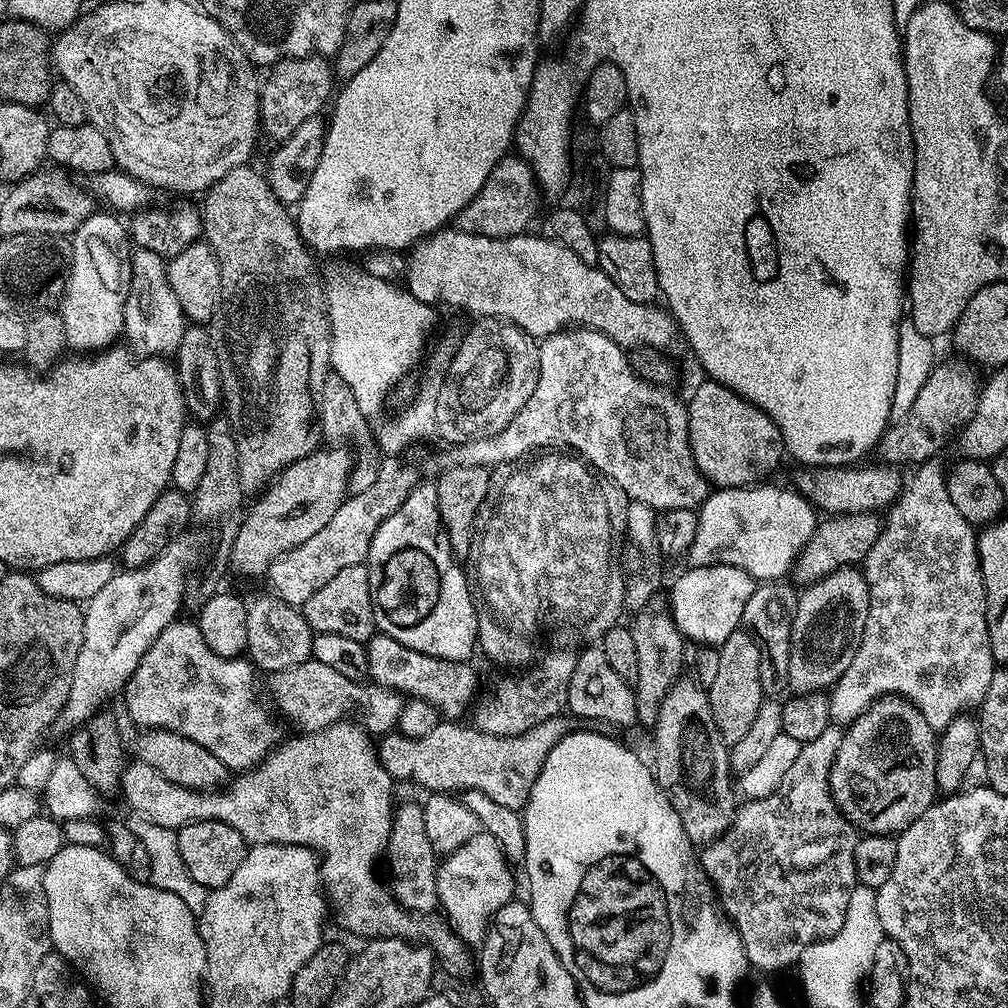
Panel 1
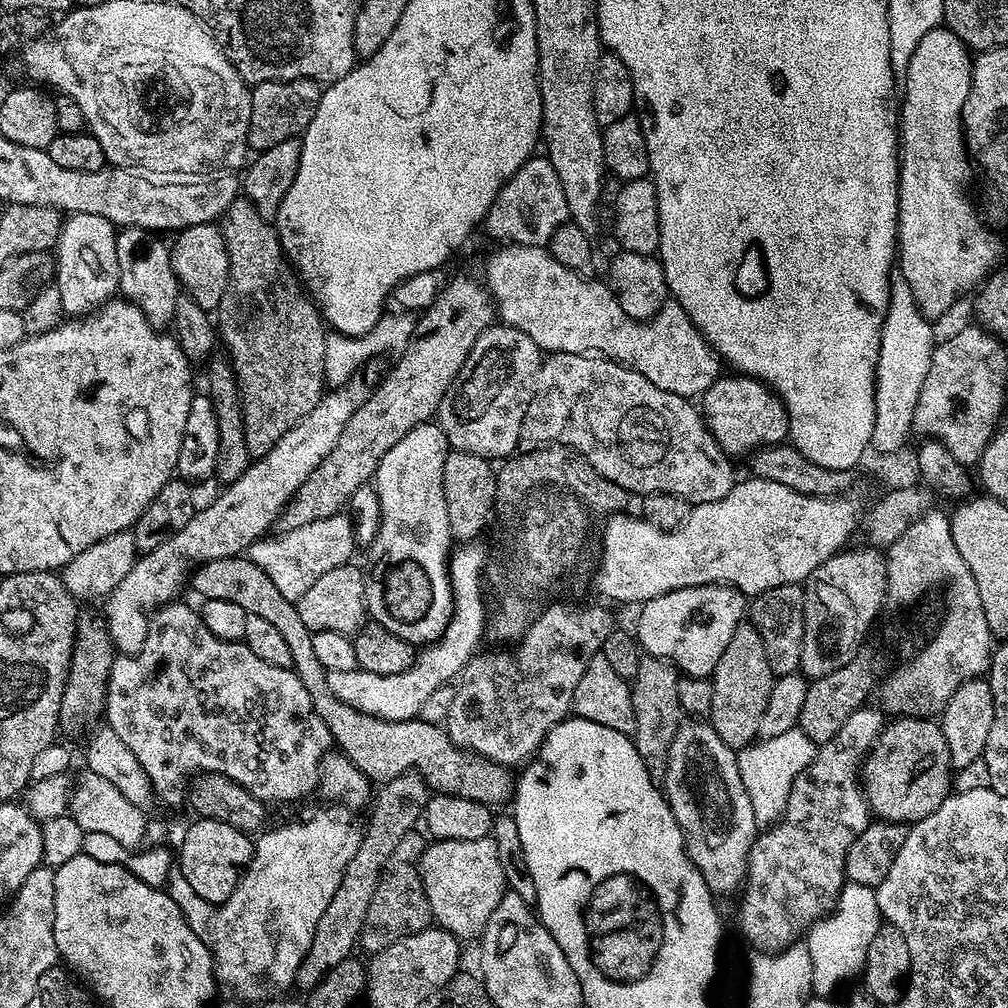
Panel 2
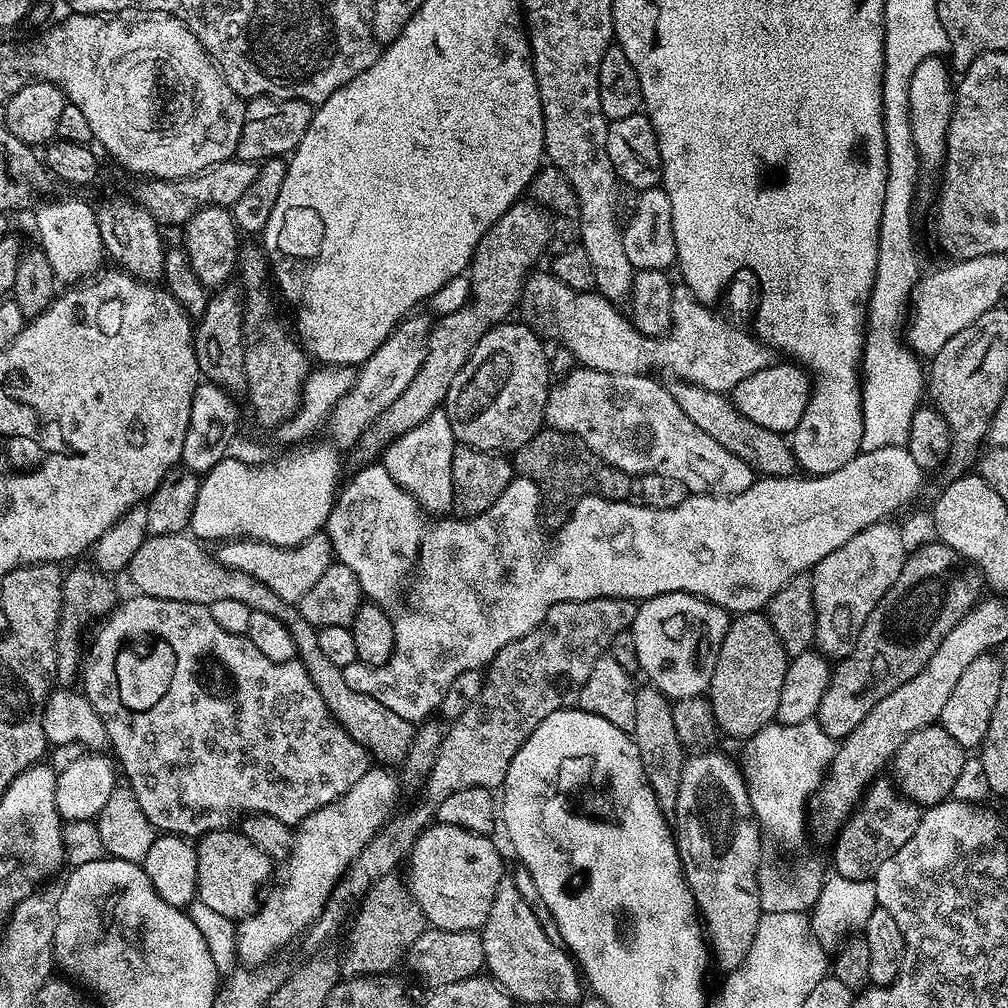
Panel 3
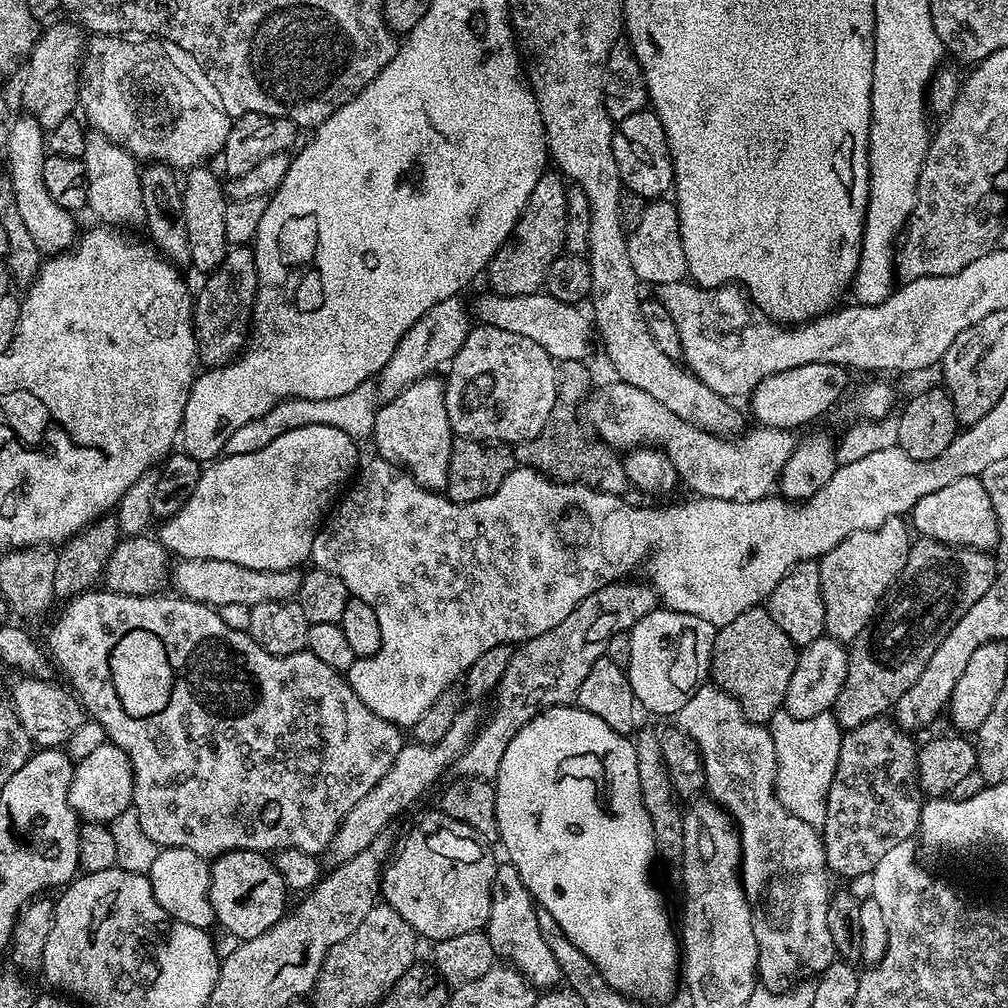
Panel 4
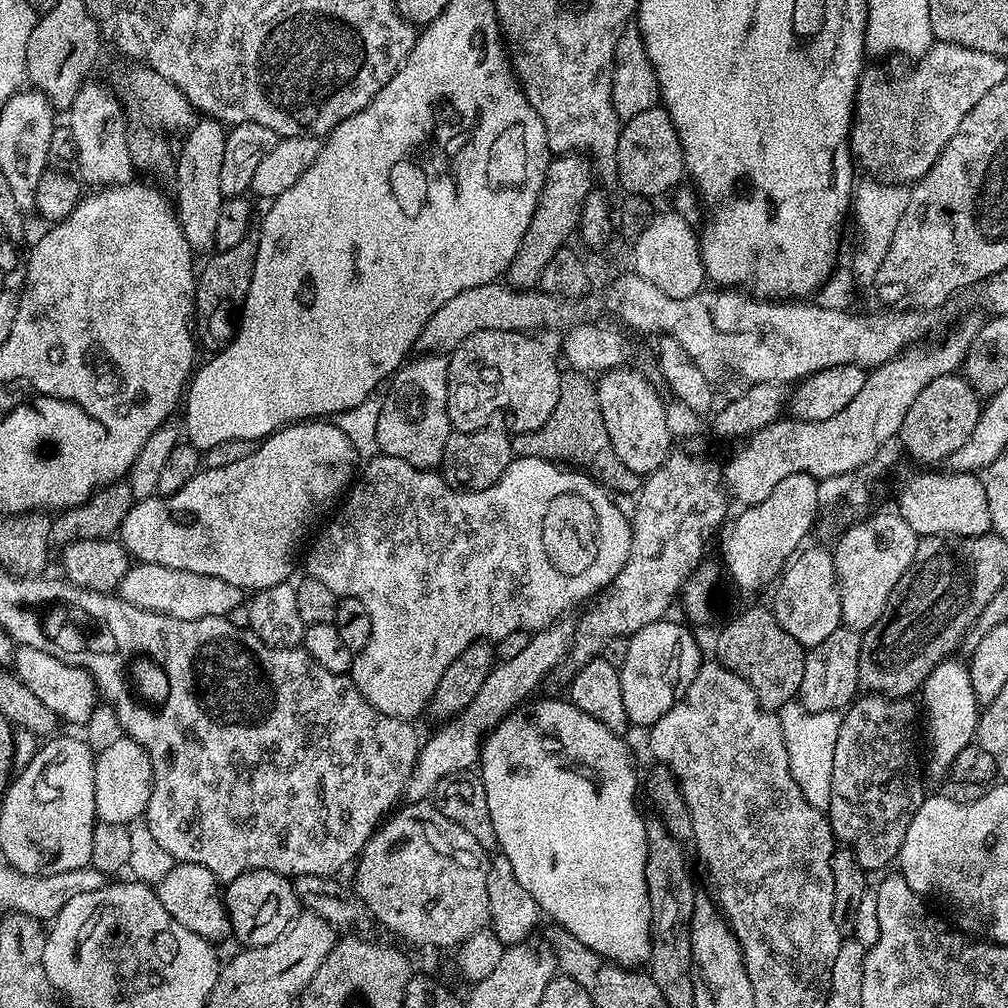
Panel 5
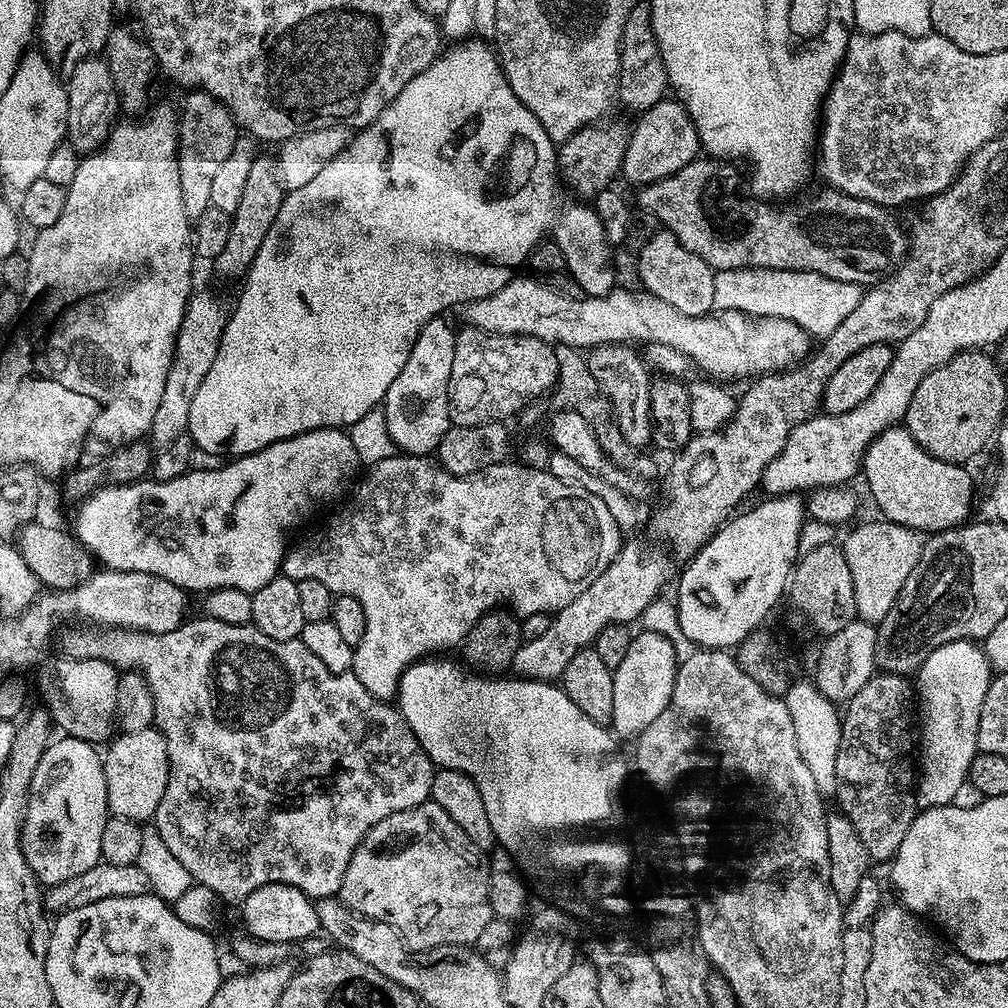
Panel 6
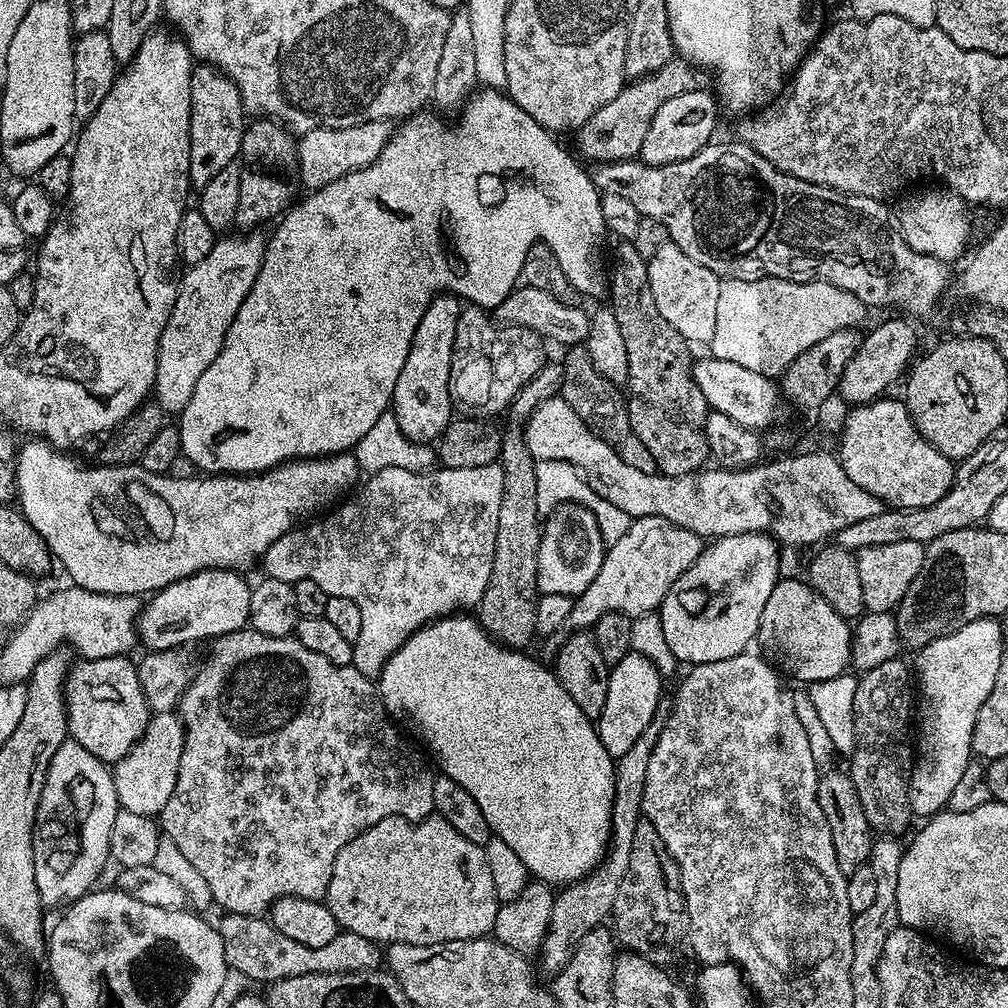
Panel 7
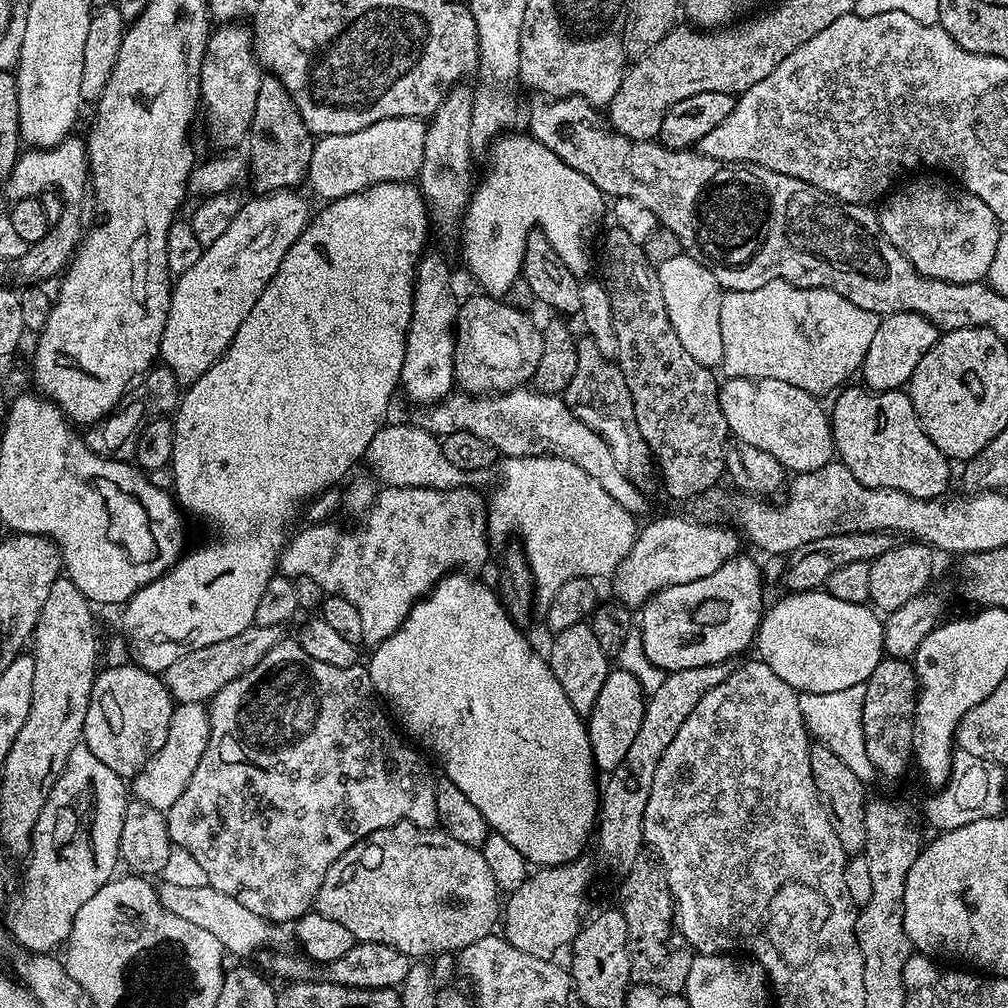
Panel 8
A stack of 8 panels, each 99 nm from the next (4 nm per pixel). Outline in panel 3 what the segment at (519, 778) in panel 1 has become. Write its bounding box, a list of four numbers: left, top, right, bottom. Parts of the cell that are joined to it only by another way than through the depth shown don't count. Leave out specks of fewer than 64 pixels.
[126,534,416,766]

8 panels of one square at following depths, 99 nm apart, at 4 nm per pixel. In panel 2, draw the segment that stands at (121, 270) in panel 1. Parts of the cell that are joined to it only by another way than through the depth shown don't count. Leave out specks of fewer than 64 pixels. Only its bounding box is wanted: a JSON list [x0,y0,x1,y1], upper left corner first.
[54,214,120,318]

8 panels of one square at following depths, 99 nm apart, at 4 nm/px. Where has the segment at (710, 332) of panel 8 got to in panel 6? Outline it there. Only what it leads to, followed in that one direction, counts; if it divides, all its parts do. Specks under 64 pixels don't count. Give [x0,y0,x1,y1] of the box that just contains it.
[636,230,716,316]

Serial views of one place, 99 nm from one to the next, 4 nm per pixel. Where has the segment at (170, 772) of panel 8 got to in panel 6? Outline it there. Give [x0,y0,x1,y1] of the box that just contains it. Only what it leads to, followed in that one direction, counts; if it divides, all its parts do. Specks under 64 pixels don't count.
[102,726,168,822]

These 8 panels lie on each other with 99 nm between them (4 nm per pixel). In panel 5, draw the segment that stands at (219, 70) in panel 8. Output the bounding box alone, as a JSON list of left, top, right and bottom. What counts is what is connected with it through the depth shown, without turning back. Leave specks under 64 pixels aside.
[174,118,226,254]

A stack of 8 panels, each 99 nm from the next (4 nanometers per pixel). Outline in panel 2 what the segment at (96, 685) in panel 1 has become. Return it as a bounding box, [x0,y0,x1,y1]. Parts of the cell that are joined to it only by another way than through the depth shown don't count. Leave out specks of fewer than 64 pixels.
[102,379,370,654]

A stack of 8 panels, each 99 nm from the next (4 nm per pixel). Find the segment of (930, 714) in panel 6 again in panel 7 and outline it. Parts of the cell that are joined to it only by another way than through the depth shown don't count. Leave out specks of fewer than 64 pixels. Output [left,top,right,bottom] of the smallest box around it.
[910,618,1006,818]

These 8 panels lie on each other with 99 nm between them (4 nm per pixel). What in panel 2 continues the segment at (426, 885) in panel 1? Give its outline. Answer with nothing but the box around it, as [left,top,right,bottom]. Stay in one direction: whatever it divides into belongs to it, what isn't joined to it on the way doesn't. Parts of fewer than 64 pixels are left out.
[358,830,433,954]

